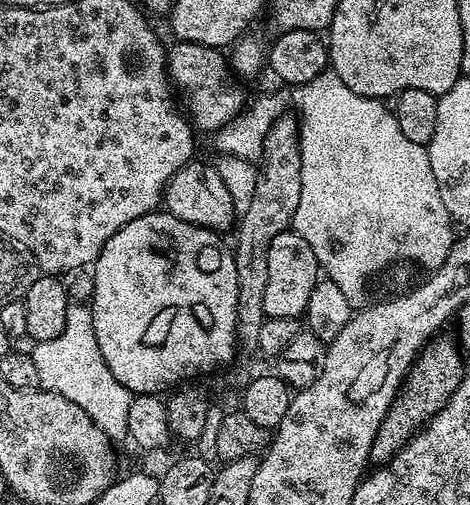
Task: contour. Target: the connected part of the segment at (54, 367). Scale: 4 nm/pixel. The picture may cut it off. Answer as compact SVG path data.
M69 305L66 312L66 328L54 336L54 340L35 343L30 353L34 365L38 368L39 389L49 390L58 396L66 396L102 432L113 440L122 439L128 432L130 408L132 407L133 393L127 390L118 380L114 380L114 372L106 368L106 360L102 360L102 352L98 348L98 336L94 336L92 312L87 305Z

